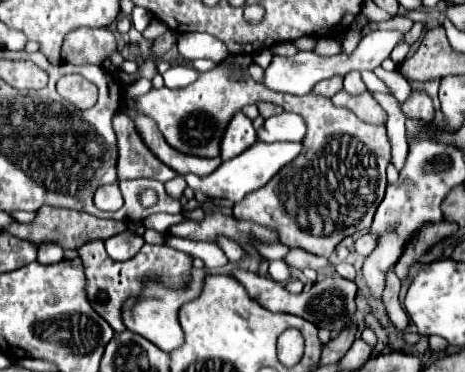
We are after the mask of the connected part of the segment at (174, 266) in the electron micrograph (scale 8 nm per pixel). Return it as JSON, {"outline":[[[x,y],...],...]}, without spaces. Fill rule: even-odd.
{"outline":[[[94,240],[84,244],[80,250],[80,258],[86,270],[86,294],[94,306],[94,310],[98,310],[98,314],[116,330],[122,332],[126,330],[126,324],[122,322],[122,306],[128,298],[138,298],[142,294],[142,282],[146,280],[148,274],[154,274],[158,278],[158,282],[162,282],[168,288],[186,288],[190,282],[190,272],[192,272],[192,256],[184,254],[182,251],[168,248],[168,246],[152,246],[152,244],[144,244],[140,248],[140,252],[126,260],[126,262],[116,262],[112,260],[106,250],[104,250],[104,242],[102,240]]]}

